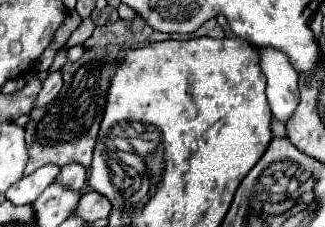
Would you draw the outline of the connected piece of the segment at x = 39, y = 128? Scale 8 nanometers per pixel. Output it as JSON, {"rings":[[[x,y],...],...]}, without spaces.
{"rings":[[[141,17],[117,19],[115,23],[109,25],[97,25],[93,35],[83,43],[83,57],[75,63],[65,63],[65,67],[61,69],[63,89],[59,91],[57,99],[29,113],[29,123],[25,125],[25,143],[29,149],[29,163],[25,175],[33,173],[35,169],[47,163],[55,163],[63,167],[75,161],[89,167],[93,159],[99,125],[105,113],[109,83],[119,67],[117,61],[123,57],[127,49],[145,47],[147,43],[165,41],[171,37],[173,35],[153,31],[153,27],[149,27]]]}

